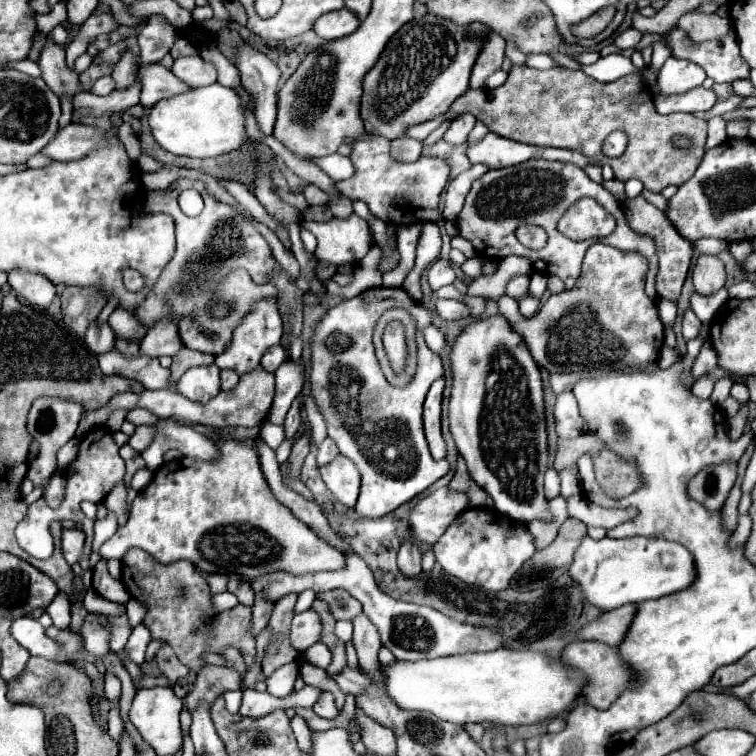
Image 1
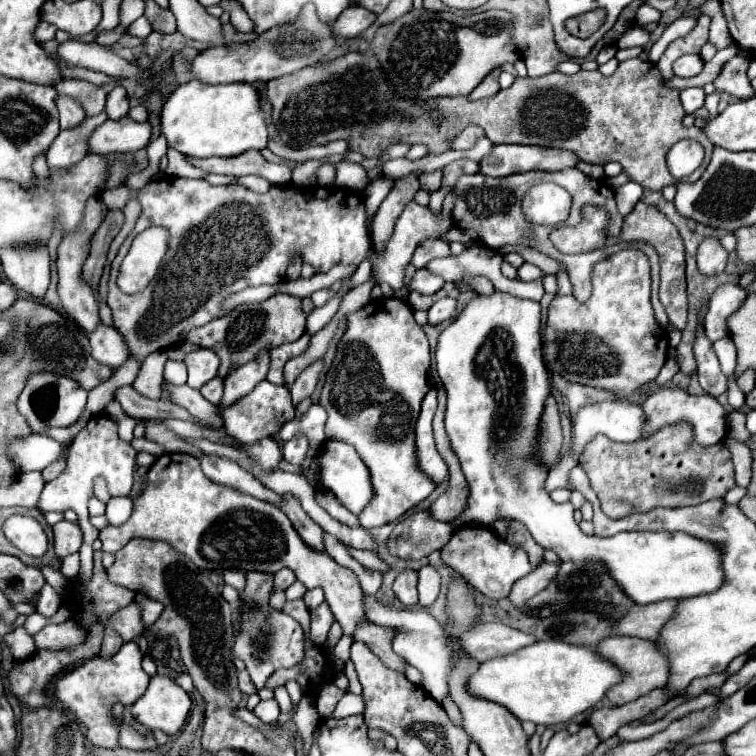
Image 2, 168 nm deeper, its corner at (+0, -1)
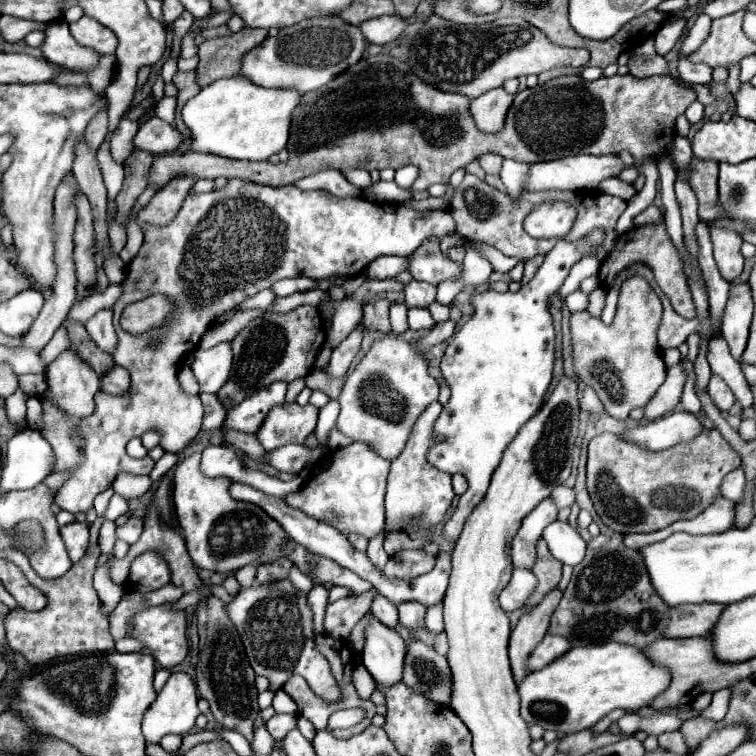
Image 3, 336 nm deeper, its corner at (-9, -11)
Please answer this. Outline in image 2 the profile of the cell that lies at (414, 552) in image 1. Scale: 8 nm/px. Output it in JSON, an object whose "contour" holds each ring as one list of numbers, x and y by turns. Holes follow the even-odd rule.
{"contour":[[404,568,396,576,396,580,394,580,394,594,404,606,416,606,418,604,416,582,418,582,418,572,412,570,412,568]]}

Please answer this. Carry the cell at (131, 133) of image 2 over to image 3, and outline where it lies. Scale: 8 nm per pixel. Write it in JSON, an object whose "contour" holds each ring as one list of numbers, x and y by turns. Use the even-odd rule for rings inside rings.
{"contour":[[153,116,149,122,145,122,139,128,133,146,153,154,171,154,179,150,181,142,183,142,183,134,175,126]]}

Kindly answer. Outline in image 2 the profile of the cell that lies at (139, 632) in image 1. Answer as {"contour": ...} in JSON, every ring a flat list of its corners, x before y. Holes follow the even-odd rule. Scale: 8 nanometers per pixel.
{"contour":[[136,642,122,644,120,652,112,658,92,658,90,662,84,662,82,666,74,668,74,672,66,672,60,678,54,680,52,692,54,696,68,708,80,724,86,728,86,736,94,746,102,748,116,748,118,746,118,728,110,722,110,712,114,702,132,704,140,698,140,694,148,688,150,676,142,670,142,652]]}

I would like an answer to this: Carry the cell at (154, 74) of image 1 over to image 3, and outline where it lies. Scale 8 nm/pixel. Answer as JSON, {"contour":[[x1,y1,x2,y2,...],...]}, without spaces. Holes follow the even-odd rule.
{"contour":[[55,20,47,24,45,40,39,46,39,50,49,62,63,64,75,72,77,70,89,72,95,66,95,60,99,60,97,52,91,52,89,48,83,48,77,44,65,20]]}

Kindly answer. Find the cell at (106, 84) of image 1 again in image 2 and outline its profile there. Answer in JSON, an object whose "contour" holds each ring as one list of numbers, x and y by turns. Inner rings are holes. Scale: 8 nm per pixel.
{"contour":[[62,78,62,80,58,80,54,84,54,88,58,90,58,94,70,94,72,98,78,98,88,116,90,114,98,114,98,112,104,110,106,88,102,88,102,86,96,86,96,84,86,82,86,80]]}

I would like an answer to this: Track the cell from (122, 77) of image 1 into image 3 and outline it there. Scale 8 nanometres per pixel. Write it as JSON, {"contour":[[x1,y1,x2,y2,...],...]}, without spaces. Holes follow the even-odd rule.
{"contour":[[127,116,121,118,121,124,119,128,113,132,111,136,111,158,117,162,117,164,125,164,131,150,133,150,133,138,137,134,139,126,135,120,129,120]]}

